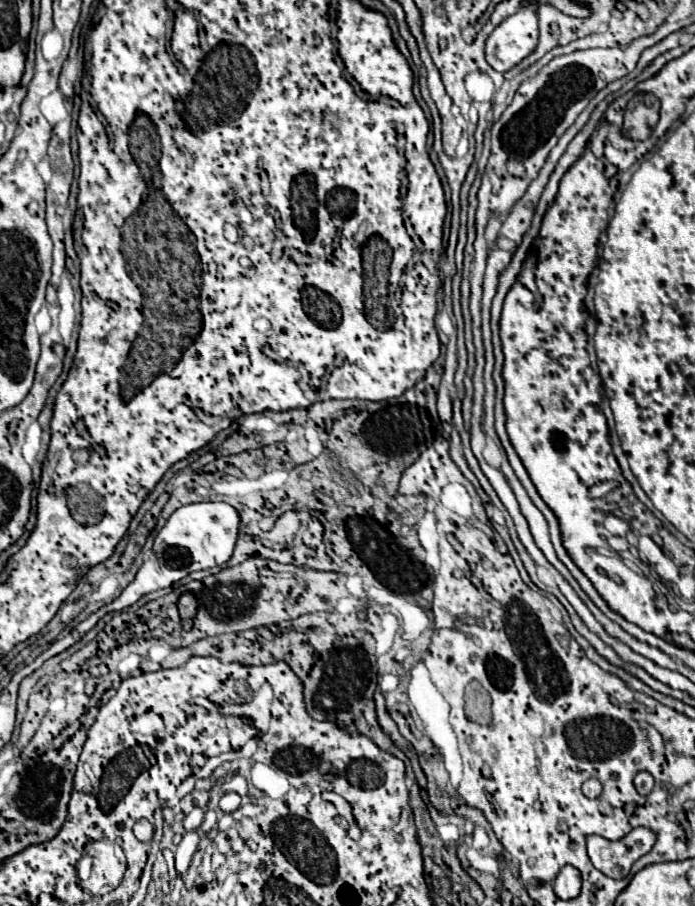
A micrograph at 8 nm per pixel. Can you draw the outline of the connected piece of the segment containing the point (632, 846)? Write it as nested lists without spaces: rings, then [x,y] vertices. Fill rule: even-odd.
[[[647,827],[633,829],[621,841],[609,841],[605,837],[591,835],[587,838],[587,853],[595,867],[609,877],[627,877],[631,865],[645,855],[657,841],[657,835]]]

